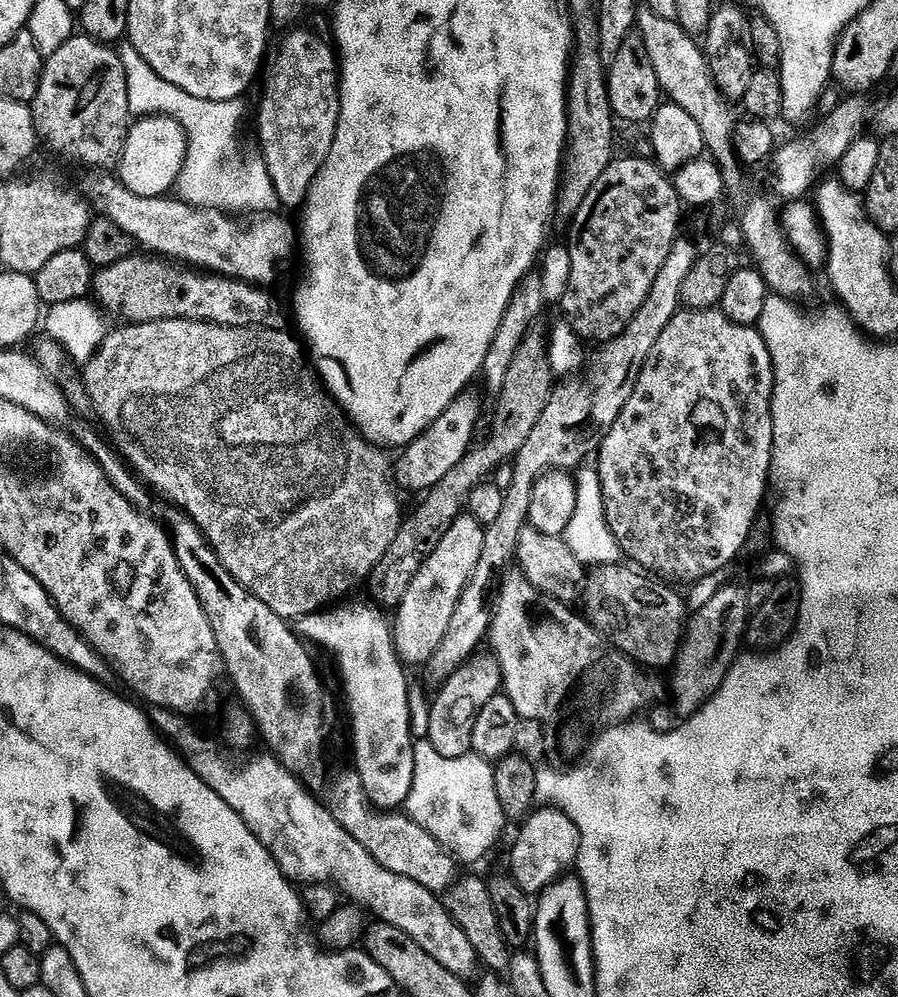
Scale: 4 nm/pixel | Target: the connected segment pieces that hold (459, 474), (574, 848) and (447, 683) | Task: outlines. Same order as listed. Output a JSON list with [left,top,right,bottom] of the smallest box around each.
[[438,327,554,497],[508,806,580,896],[426,658,501,758]]

